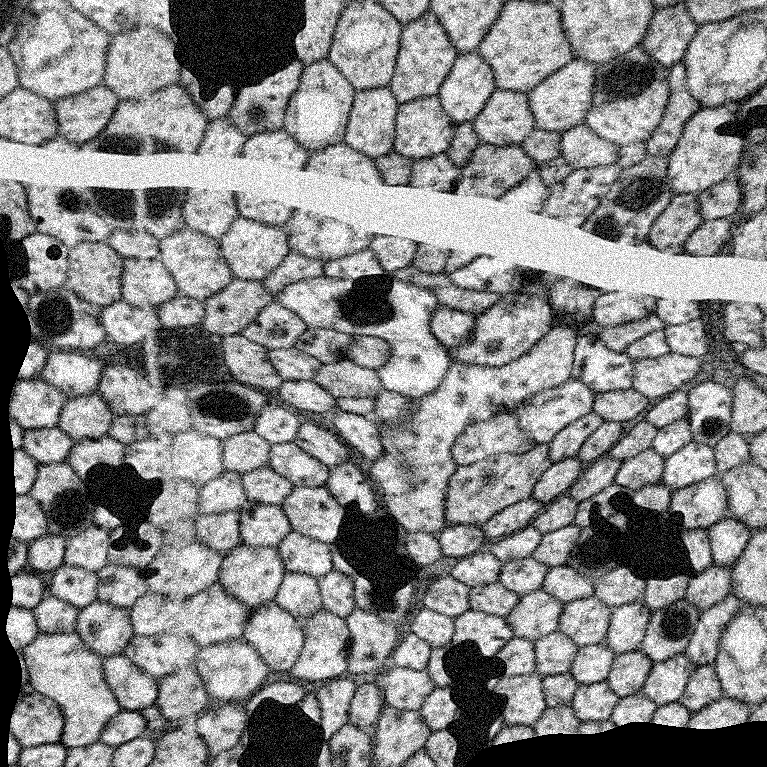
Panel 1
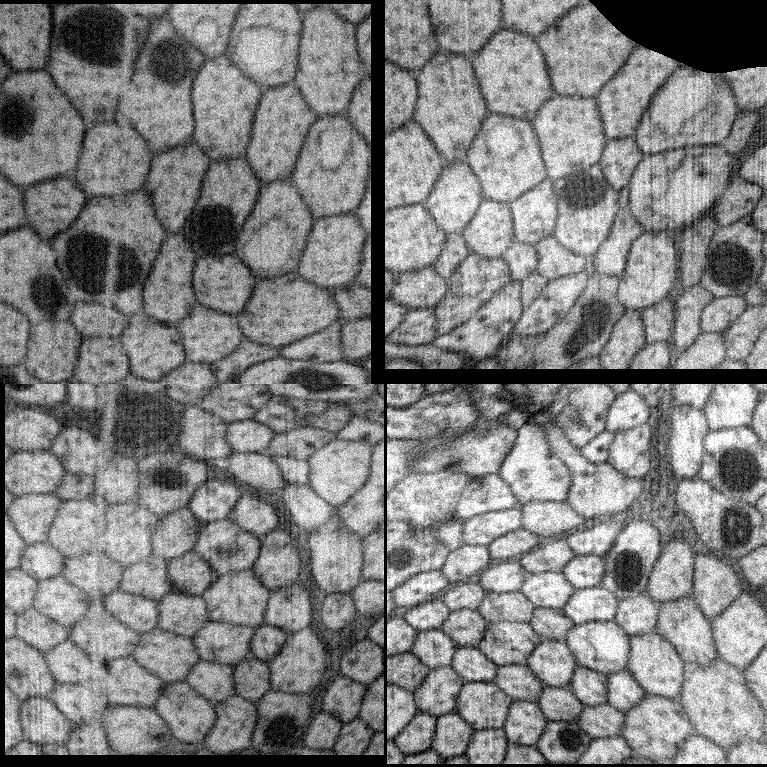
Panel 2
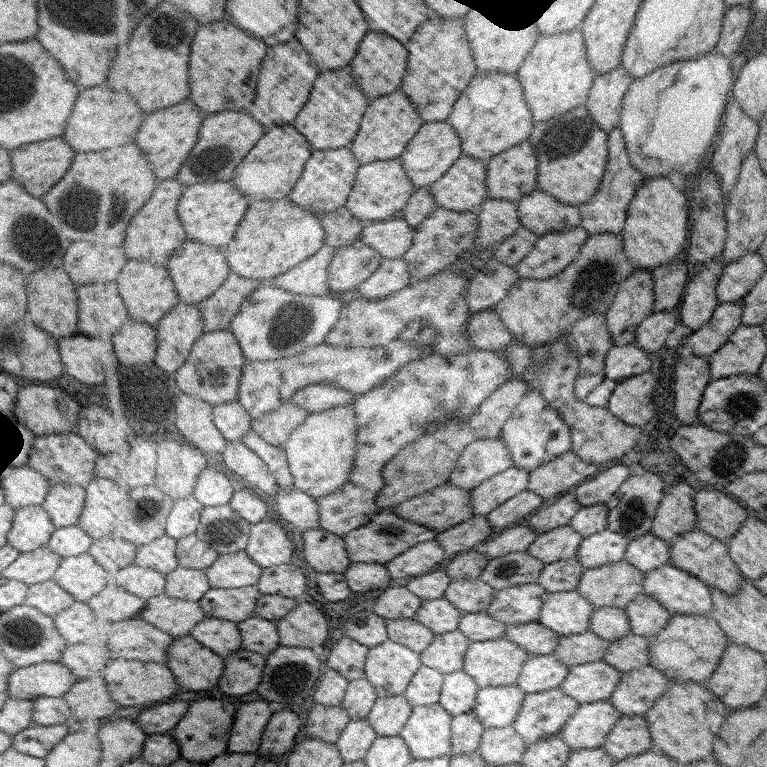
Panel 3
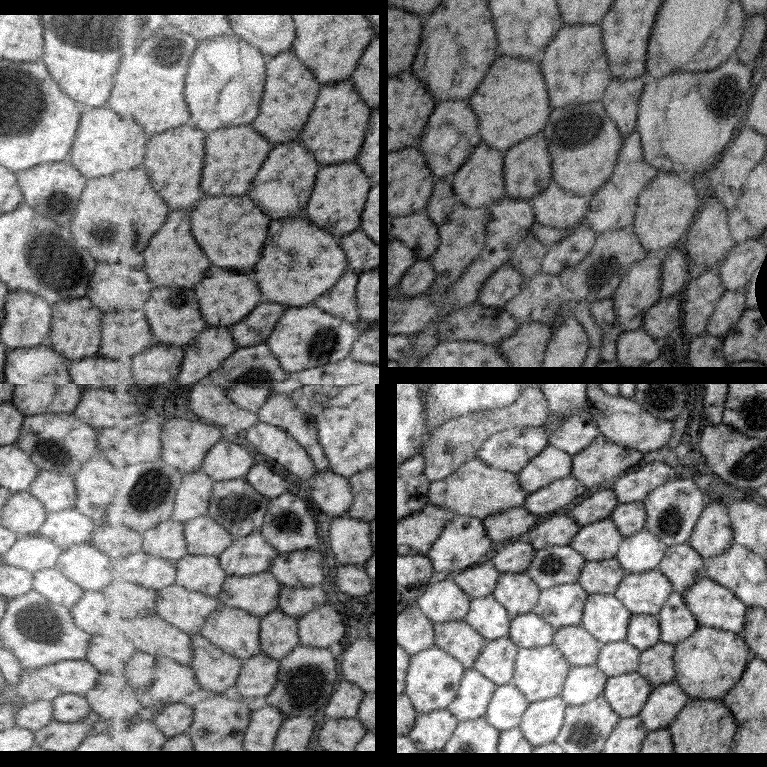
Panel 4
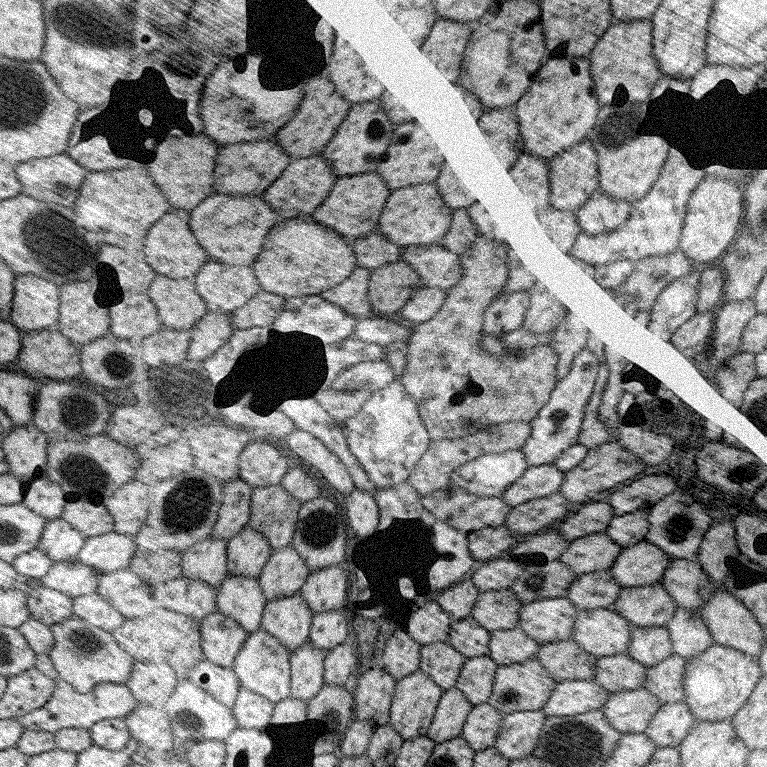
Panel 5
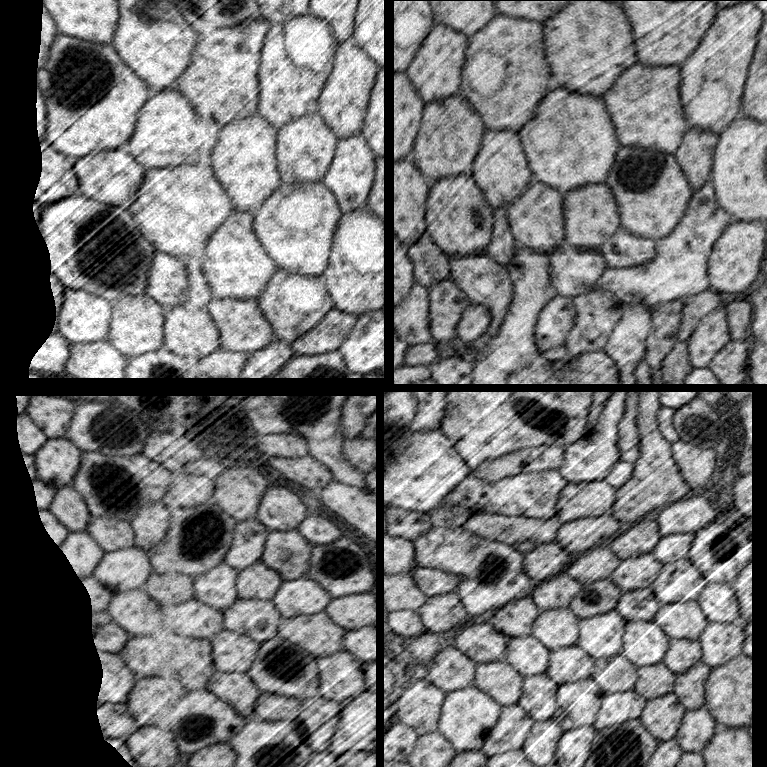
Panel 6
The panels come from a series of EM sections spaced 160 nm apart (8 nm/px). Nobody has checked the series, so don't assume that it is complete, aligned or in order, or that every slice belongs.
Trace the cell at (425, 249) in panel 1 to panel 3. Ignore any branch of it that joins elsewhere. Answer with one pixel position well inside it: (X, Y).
(392, 277)

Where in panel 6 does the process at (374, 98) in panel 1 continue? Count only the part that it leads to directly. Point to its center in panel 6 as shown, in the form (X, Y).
(402, 200)

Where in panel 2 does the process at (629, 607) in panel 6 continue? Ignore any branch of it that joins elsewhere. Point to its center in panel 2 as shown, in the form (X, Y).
(550, 623)

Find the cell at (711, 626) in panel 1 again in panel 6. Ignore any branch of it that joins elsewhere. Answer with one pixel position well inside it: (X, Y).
(699, 727)

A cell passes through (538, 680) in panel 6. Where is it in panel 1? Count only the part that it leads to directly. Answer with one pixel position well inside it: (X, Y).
(537, 617)

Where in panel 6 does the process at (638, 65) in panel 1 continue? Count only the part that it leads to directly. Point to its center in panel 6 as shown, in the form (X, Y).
(654, 193)

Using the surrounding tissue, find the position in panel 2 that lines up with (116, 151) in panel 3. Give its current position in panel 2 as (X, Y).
(120, 203)

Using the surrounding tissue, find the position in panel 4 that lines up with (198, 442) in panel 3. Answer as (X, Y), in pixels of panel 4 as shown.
(213, 413)

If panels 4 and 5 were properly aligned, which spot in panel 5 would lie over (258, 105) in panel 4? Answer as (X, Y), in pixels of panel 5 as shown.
(290, 119)

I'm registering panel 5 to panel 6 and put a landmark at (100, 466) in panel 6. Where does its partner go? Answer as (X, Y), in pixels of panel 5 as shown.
(69, 457)

